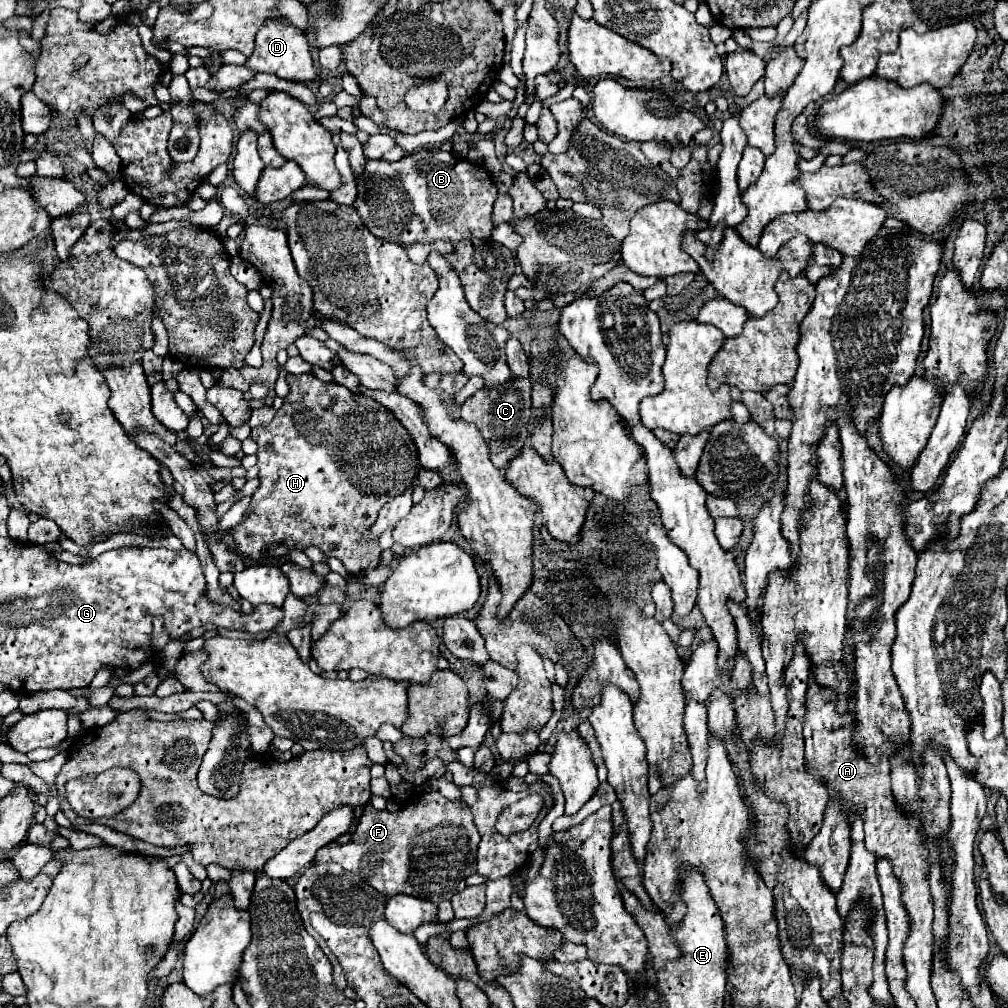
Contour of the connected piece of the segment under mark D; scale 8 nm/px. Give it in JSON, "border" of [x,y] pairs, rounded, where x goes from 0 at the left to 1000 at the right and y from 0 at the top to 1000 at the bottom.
{"border":[[[268,18],[262,22],[258,32],[254,34],[254,48],[252,48],[250,56],[244,60],[244,65],[254,71],[268,71],[268,73],[274,73],[276,77],[292,79],[292,81],[302,81],[302,79],[313,77],[312,60],[308,54],[304,34],[298,28],[294,28],[286,18],[284,20]]]}

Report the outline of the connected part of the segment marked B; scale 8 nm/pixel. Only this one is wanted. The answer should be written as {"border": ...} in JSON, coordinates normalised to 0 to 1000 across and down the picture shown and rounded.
{"border":[[[437,147],[401,155],[399,169],[397,161],[363,157],[361,173],[353,179],[355,194],[349,206],[373,236],[397,242],[399,246],[435,238],[486,236],[490,226],[486,214],[492,198],[492,185],[486,179],[488,175],[478,165]]]}

